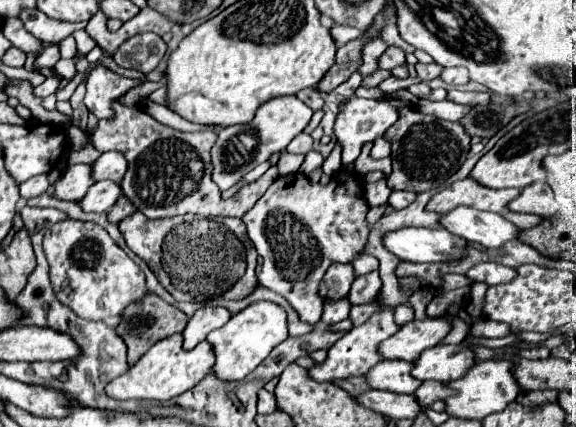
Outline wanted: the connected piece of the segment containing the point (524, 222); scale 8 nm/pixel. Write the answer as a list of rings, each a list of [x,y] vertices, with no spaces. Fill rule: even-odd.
[[[504,212],[504,218],[508,218],[510,222],[518,224],[520,230],[530,230],[534,226],[538,226],[538,222],[542,220],[540,216],[530,216],[530,214],[516,214],[516,212]]]

